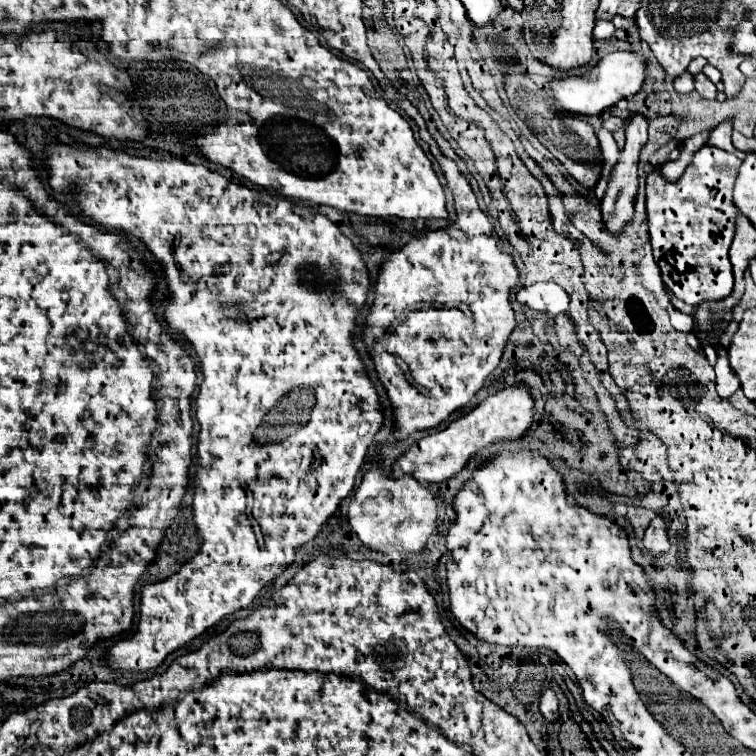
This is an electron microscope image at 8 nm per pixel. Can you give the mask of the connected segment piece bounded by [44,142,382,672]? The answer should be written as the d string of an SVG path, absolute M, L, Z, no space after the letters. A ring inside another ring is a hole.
M76 142L50 146L44 154L44 162L50 170L50 186L54 190L70 190L72 186L78 188L78 200L82 202L82 210L86 216L96 220L106 230L128 232L142 240L148 250L162 260L164 276L172 290L172 298L164 304L164 318L174 332L180 332L188 338L194 352L202 362L202 384L196 400L196 418L200 422L200 436L198 436L198 468L194 476L194 522L198 526L198 534L202 536L202 550L174 576L158 582L148 584L142 588L140 600L138 632L132 638L118 640L112 650L108 652L110 666L116 670L132 670L132 672L146 672L158 668L168 654L178 650L180 646L188 644L224 616L230 616L238 610L248 608L264 584L270 584L286 566L294 562L294 552L304 546L306 542L314 540L316 534L322 530L324 522L336 512L338 504L352 492L358 468L364 462L366 450L374 438L374 434L382 426L382 406L378 404L378 394L372 388L360 356L352 346L354 338L354 318L358 308L364 308L370 280L368 270L360 258L360 252L352 246L352 242L340 232L340 228L330 222L326 216L314 212L312 208L298 206L282 196L270 196L260 190L250 190L246 186L238 186L228 182L218 172L208 170L202 164L184 164L176 160L148 160L136 158L122 152L114 152L108 148L88 148ZM182 192L186 194L186 204L180 200Z

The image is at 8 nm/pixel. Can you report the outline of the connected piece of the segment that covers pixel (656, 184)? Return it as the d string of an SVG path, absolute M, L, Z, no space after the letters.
M702 146L692 162L686 166L682 178L674 184L668 184L660 178L658 170L652 170L646 178L646 212L648 212L648 228L650 228L650 242L654 250L654 260L660 266L662 282L666 288L686 304L700 304L704 300L722 300L732 292L734 276L728 258L728 248L734 238L736 230L736 206L732 202L732 186L738 174L742 160L734 154L714 148Z

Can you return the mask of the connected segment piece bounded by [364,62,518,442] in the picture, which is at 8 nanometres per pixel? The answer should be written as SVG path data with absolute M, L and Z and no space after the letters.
M374 62L374 68L372 66L368 66L372 72L376 72L376 78L378 80L382 80L380 82L380 86L382 86L382 90L388 94L388 98L390 100L394 100L394 104L398 106L398 108L402 108L414 122L416 122L416 126L418 126L418 132L420 132L420 138L428 144L428 148L430 148L430 154L438 160L438 164L440 164L440 168L442 168L442 172L444 172L444 176L446 176L446 184L448 184L448 188L452 190L452 194L454 194L454 208L456 208L456 220L454 222L450 222L446 228L440 228L440 230L434 230L434 232L426 232L424 236L420 236L420 238L412 238L408 244L402 244L400 248L396 248L392 254L388 254L384 260L382 260L382 264L380 264L380 270L378 270L378 280L374 282L374 300L372 300L372 306L370 306L370 314L366 314L364 316L364 340L366 340L366 344L370 344L370 352L374 354L372 356L372 360L374 360L374 370L376 370L376 374L378 374L378 352L388 352L388 354L398 354L406 364L408 364L408 370L410 370L410 374L412 374L412 378L414 378L414 384L416 386L410 386L408 382L404 382L404 380L398 380L400 378L400 374L386 374L386 382L384 380L380 380L382 384L384 384L384 388L386 388L386 392L388 392L388 400L390 400L390 404L392 404L392 410L394 410L394 434L392 434L392 438L394 438L394 442L400 442L400 440L404 440L406 436L410 436L412 432L420 432L420 430L426 430L426 428L434 428L434 426L438 426L442 420L446 420L454 410L458 410L458 408L462 408L462 406L466 406L470 400L472 400L472 396L482 388L482 384L486 382L486 378L494 372L494 368L498 366L498 362L500 362L500 358L502 358L502 350L504 350L504 344L506 344L506 340L508 340L508 336L512 334L512 330L514 330L514 326L516 326L516 320L514 320L514 310L512 310L512 304L510 304L510 294L512 294L512 290L518 286L518 268L514 266L514 262L512 262L512 256L510 254L506 254L506 252L500 252L500 238L494 234L494 230L492 230L492 224L488 222L488 218L484 216L484 212L478 208L478 202L476 202L476 196L474 196L474 192L472 192L472 188L470 188L470 184L466 182L466 178L460 174L460 170L456 168L456 164L452 162L452 160L448 160L448 158L444 158L442 156L442 152L436 148L436 142L434 142L434 138L430 136L430 132L426 130L426 126L424 126L424 120L422 120L422 116L418 114L418 110L410 104L410 100L406 98L406 96L402 96L386 78L384 78L384 74L376 68L376 62Z

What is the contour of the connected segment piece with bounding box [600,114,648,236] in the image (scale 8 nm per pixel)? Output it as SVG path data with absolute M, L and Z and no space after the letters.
M634 114L632 122L626 128L626 144L620 152L618 164L614 166L612 174L610 174L610 182L608 188L600 200L600 212L602 212L602 222L606 226L606 230L612 236L618 236L624 232L624 226L632 222L634 218L634 202L638 196L638 158L640 158L640 150L648 140L648 120L642 114Z

